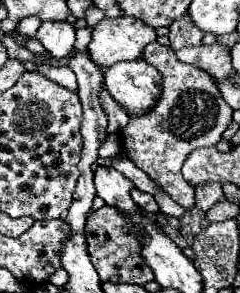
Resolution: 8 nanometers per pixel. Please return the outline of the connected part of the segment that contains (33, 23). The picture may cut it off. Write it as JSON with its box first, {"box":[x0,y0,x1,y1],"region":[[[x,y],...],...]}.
{"box":[18,18,42,36],"region":[[[24,18],[24,20],[20,20],[20,24],[18,24],[18,32],[24,34],[24,36],[36,36],[40,24],[42,24],[40,18]]]}

